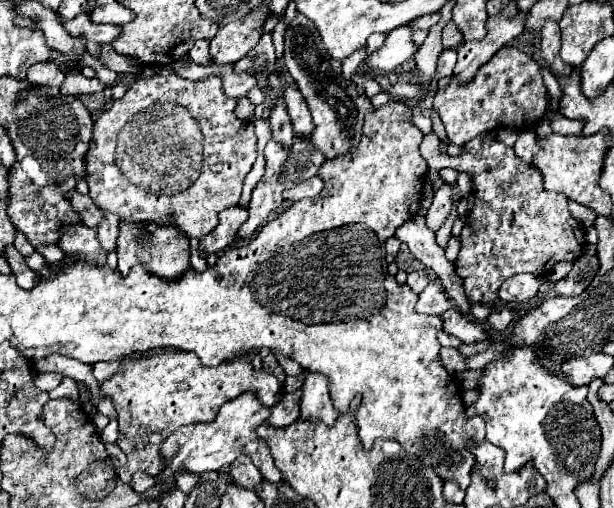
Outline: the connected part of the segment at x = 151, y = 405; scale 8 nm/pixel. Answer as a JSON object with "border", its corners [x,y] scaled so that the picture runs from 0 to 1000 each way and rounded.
{"border":[[[285,689],[200,717],[191,736],[168,756],[168,780],[184,787],[194,819],[194,846],[200,850],[194,878],[207,894],[207,913],[194,925],[194,941],[213,953],[220,929],[256,937],[265,921],[259,878],[285,843],[308,831],[347,831],[363,791],[383,787],[399,772],[412,772],[435,803],[458,787],[454,748],[428,728],[415,732],[406,705],[386,705],[337,724],[318,697]]]}

